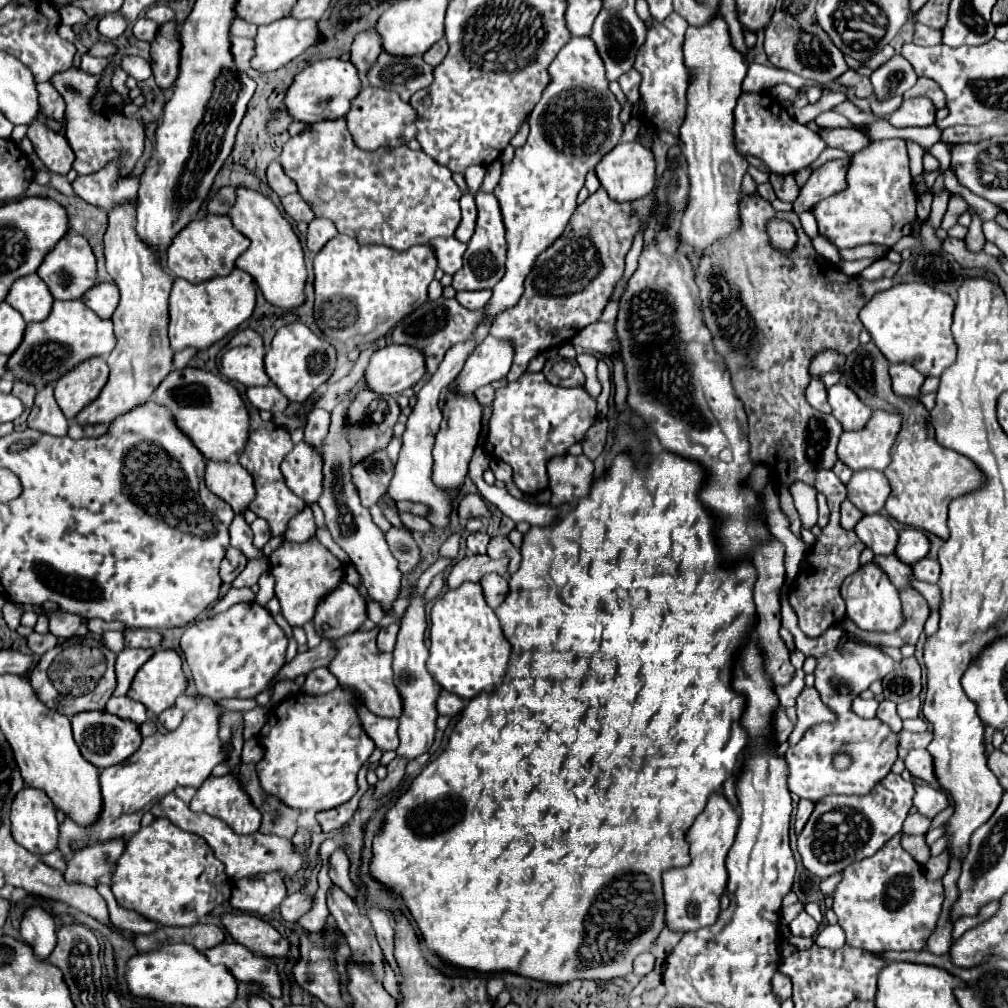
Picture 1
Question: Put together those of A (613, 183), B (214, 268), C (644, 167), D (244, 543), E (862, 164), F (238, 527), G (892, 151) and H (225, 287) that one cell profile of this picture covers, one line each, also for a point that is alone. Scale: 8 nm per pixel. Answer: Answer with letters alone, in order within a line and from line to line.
A C
B
D F
E G
H

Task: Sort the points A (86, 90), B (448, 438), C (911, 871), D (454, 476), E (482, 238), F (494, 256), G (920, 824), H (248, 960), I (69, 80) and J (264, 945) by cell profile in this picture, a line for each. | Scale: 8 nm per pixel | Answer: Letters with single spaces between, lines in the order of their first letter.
A I
B D
C
E F
G
H
J

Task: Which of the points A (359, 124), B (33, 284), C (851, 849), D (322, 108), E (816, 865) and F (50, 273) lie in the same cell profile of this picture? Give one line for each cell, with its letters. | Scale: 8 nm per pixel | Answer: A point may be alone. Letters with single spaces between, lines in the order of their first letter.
A
B
C E
D
F

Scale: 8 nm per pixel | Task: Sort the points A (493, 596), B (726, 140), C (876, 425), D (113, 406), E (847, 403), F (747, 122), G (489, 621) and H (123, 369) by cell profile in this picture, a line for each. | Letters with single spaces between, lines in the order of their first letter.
A
B
C
D H
E
F
G

